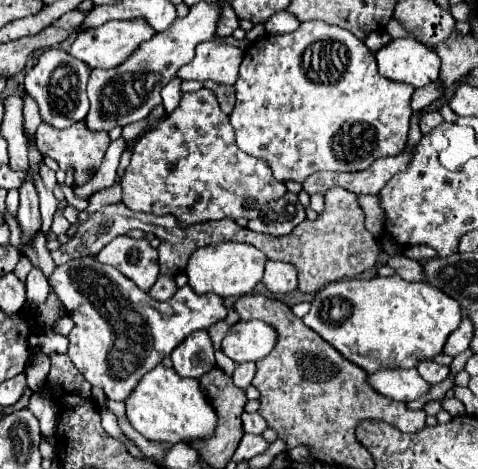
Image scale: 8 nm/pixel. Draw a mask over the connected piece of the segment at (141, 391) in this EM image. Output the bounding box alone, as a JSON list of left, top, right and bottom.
[126,364,218,444]

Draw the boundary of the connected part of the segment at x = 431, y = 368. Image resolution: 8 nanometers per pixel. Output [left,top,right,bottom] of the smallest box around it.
[418,360,450,384]

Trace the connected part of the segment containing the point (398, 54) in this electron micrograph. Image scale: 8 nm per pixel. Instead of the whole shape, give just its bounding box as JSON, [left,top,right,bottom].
[376,36,440,88]

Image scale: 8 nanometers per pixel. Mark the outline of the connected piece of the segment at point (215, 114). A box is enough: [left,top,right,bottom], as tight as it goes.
[122,88,286,224]

